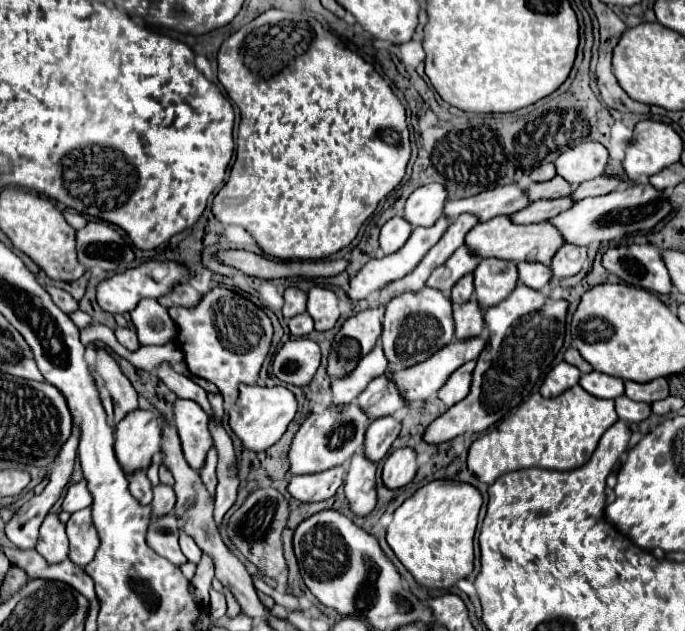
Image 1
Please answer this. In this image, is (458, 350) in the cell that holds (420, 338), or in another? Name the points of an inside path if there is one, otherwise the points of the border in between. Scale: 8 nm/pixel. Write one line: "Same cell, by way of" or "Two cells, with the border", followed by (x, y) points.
Two cells, with the border (389, 369), (401, 370), (413, 367), (417, 363), (426, 361), (431, 355), (434, 355), (445, 345), (455, 340)

